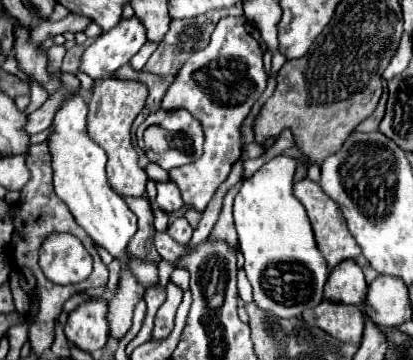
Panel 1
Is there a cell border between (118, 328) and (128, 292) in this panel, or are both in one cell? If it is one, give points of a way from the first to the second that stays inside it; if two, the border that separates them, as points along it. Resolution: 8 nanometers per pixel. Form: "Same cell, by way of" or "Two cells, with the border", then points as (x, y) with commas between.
Same cell, by way of (121, 310)

